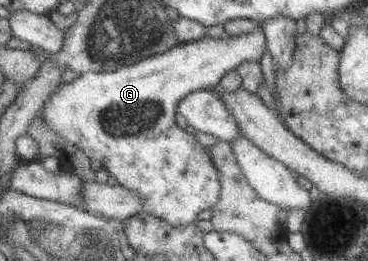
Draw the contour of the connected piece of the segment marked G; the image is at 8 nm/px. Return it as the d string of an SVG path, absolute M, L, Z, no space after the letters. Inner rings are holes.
M262 26L258 27L256 31L252 31L250 34L239 35L236 37L228 37L228 39L214 39L203 37L196 41L190 41L181 43L172 49L165 51L164 53L156 54L155 56L144 58L133 62L128 66L118 67L113 71L96 71L85 72L78 75L75 79L67 84L62 83L53 93L49 94L48 100L44 101L42 108L42 117L44 117L44 125L48 126L52 132L59 134L64 140L71 142L76 148L83 150L84 154L90 160L98 160L103 164L103 168L106 168L108 174L116 179L116 184L122 188L127 188L132 192L135 192L135 196L141 200L141 210L146 214L155 216L162 219L164 222L172 226L184 226L196 221L198 212L202 210L210 210L219 199L219 192L221 189L219 183L219 174L216 167L212 164L208 151L200 146L200 143L195 139L192 134L186 132L182 128L178 128L175 123L175 114L177 113L178 102L181 98L188 93L194 92L198 89L208 89L216 86L222 75L229 70L236 70L237 66L243 62L258 61L263 55L266 49L266 38L262 33Z

